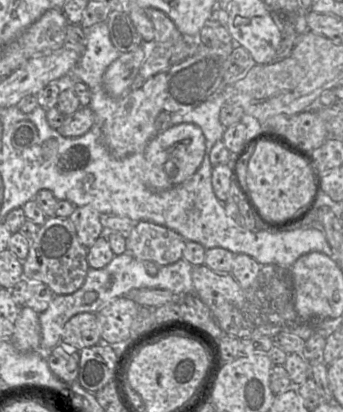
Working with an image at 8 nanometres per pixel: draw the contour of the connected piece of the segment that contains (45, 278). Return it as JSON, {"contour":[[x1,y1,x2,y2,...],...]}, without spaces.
{"contour":[[49,217,30,243,28,255,22,262,23,278,46,284,54,295,73,294,83,285,89,270,87,252,69,218]]}

